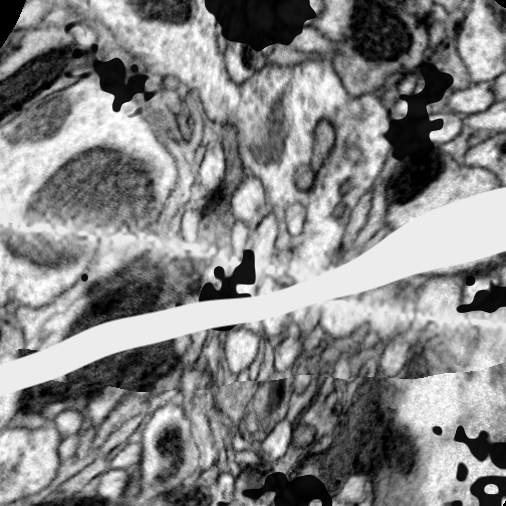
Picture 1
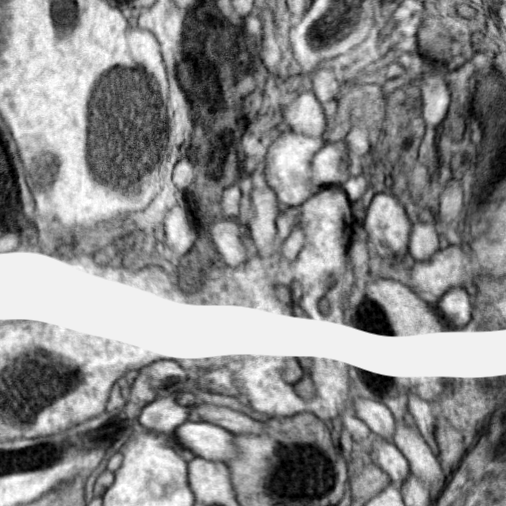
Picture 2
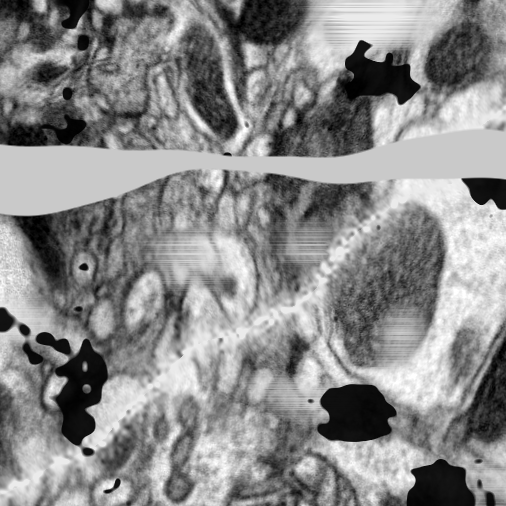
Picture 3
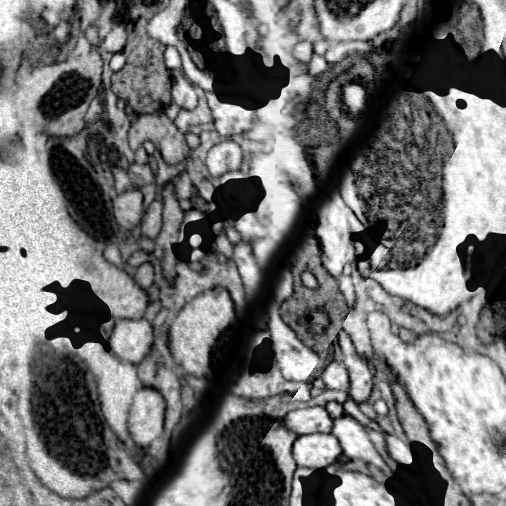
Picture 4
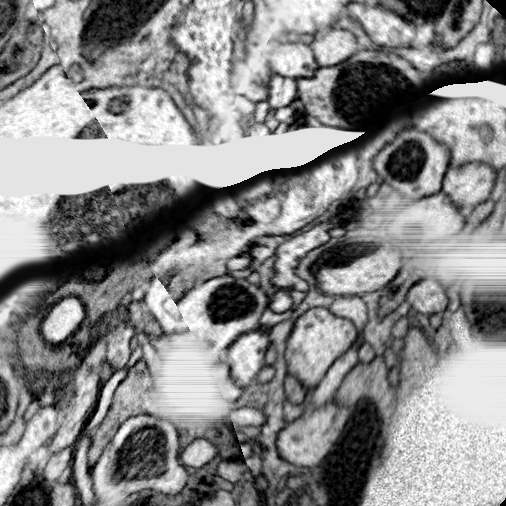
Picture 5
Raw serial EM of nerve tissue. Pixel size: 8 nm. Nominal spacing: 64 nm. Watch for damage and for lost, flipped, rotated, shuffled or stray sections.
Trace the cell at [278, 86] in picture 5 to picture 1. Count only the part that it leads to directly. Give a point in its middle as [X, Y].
[312, 38]

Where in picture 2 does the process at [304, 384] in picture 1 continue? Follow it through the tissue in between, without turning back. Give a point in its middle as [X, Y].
[418, 182]

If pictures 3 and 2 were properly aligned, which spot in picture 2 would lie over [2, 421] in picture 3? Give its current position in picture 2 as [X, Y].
[499, 388]

